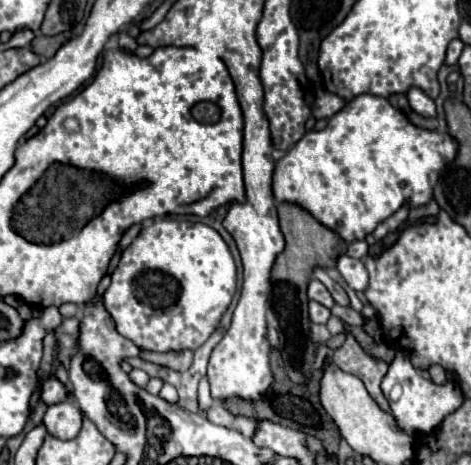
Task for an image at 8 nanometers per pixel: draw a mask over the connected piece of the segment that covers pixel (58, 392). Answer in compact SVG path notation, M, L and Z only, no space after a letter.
M49 376L49 380L45 380L43 384L43 390L41 390L41 400L47 404L47 406L53 406L53 404L61 404L61 402L67 402L67 396L71 394L71 388L67 388L61 380L57 380L55 376Z

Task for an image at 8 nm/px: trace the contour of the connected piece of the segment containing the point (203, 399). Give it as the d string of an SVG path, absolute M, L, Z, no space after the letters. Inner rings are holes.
M205 376L205 378L201 378L201 382L199 382L199 406L207 410L211 404L213 404L213 396L211 396L209 382L207 382L207 376Z

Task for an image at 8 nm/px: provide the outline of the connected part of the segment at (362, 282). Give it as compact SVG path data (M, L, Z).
M343 254L343 256L337 260L337 270L341 272L341 276L345 278L345 282L347 282L353 290L363 292L363 290L367 288L367 270L365 270L365 266L363 266L361 260Z

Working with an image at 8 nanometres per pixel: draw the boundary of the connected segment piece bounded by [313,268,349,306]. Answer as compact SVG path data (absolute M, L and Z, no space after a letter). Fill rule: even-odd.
M315 268L315 270L313 270L313 276L329 290L329 294L333 296L333 300L335 300L337 304L349 306L349 298L347 298L347 294L345 294L345 290L343 290L323 268Z

